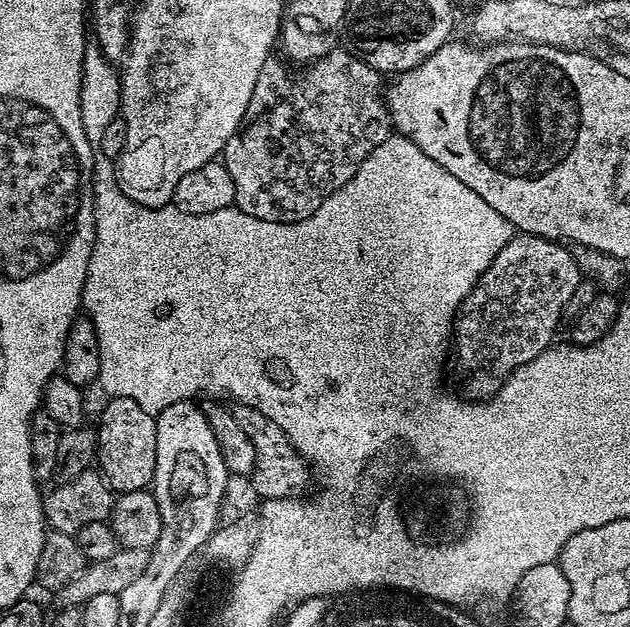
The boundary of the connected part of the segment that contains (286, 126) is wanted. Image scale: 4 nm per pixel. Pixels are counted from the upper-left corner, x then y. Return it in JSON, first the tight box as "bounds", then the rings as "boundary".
{"bounds":[222,48,390,222],"boundary":[[[333,48],[329,54],[316,59],[307,67],[305,74],[288,74],[289,67],[279,57],[269,57],[258,72],[258,81],[254,84],[254,92],[250,92],[250,104],[246,104],[244,119],[240,121],[240,128],[236,135],[225,144],[222,151],[222,161],[226,172],[230,172],[230,180],[234,180],[234,192],[236,193],[235,205],[242,212],[250,216],[258,216],[258,220],[274,220],[275,222],[297,222],[306,220],[306,216],[313,214],[331,194],[340,186],[346,185],[358,172],[362,160],[378,148],[390,136],[390,119],[385,99],[382,97],[382,75],[380,71],[370,68],[358,56],[354,56],[347,48]]]}

